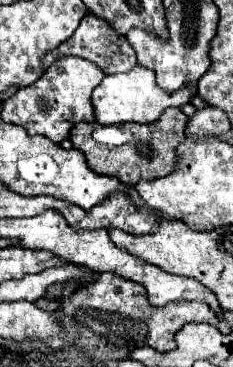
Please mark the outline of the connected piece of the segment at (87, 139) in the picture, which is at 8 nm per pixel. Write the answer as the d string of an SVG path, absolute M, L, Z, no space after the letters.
M166 109L158 121L154 123L122 123L120 127L130 133L130 141L118 147L106 147L92 139L92 125L90 123L76 123L70 131L70 141L74 149L86 155L86 163L92 171L100 175L110 175L120 179L126 185L136 185L142 179L156 179L168 175L176 163L176 147L184 139L184 125L188 117L180 109Z

